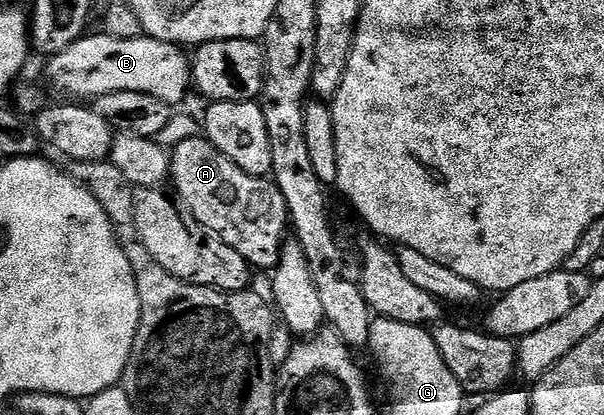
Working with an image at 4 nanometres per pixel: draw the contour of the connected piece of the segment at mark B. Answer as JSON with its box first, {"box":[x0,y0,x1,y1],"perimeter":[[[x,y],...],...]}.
{"box":[48,33,193,105],"perimeter":[[[86,33],[77,39],[67,49],[63,49],[58,55],[48,56],[49,83],[57,91],[62,91],[62,96],[72,97],[77,101],[92,101],[107,93],[119,93],[130,91],[131,93],[147,93],[151,97],[159,97],[159,101],[170,105],[176,105],[188,91],[191,91],[193,82],[193,68],[190,56],[184,55],[182,48],[176,43],[168,43],[162,39],[151,39],[142,33],[138,39],[131,41],[119,41],[119,37],[111,37],[104,33]]]}

